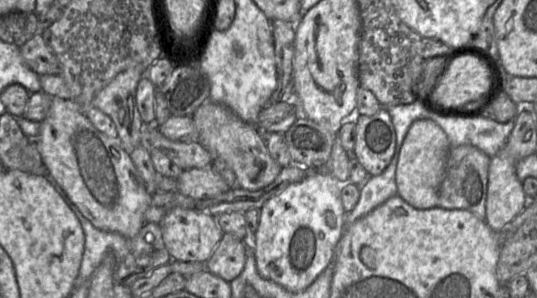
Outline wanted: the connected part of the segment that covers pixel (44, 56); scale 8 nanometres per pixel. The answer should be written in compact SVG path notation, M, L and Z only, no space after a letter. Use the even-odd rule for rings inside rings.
M35 33L20 47L25 63L39 75L59 74L59 63L55 54L45 43L41 34Z

